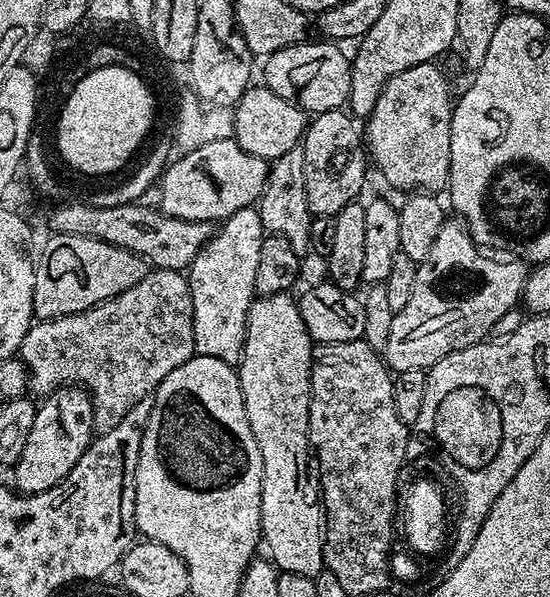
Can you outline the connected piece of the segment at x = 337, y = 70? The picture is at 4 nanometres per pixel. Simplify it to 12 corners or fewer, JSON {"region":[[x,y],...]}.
{"region":[[338,43],[266,57],[262,83],[308,114],[348,103],[351,61]]}

